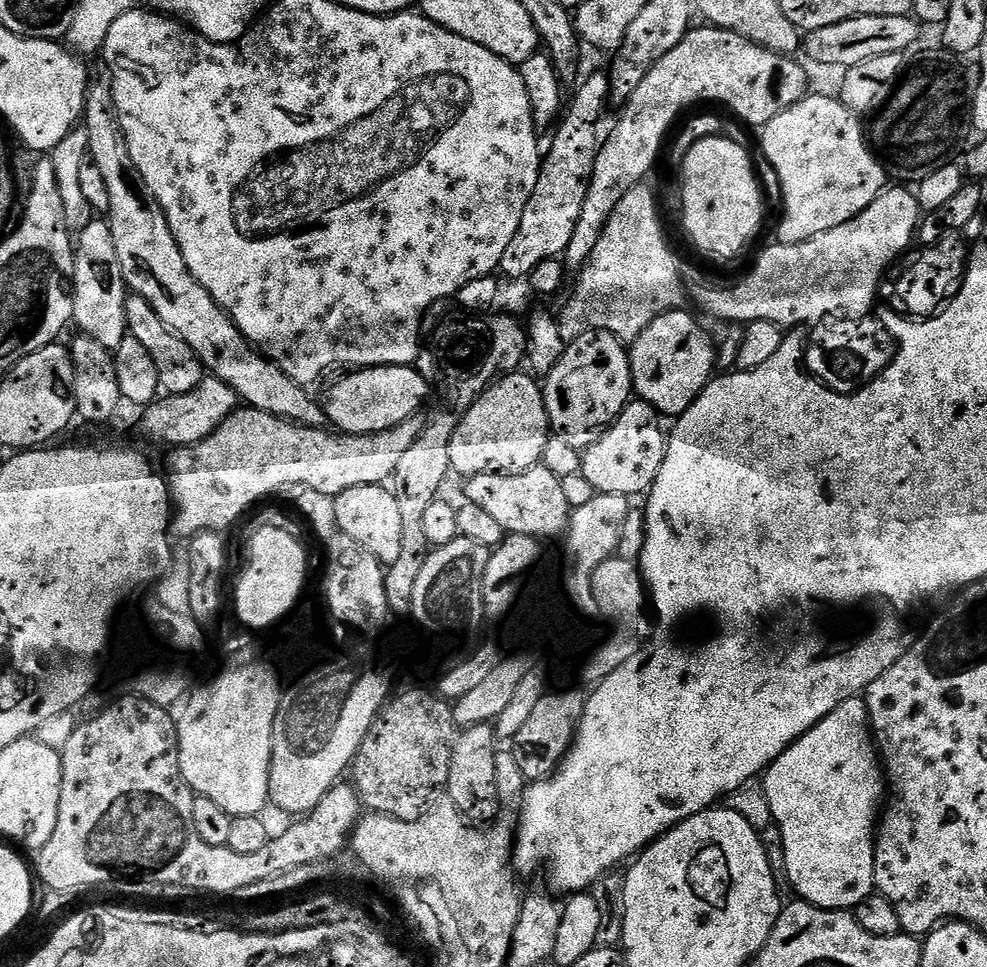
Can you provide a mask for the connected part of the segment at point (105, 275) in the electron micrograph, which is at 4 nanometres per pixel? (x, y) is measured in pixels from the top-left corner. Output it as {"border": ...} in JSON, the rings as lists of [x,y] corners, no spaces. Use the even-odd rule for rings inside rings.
{"border":[[[92,218],[79,229],[74,240],[74,274],[72,275],[72,319],[75,327],[83,335],[94,338],[94,342],[102,342],[109,350],[116,349],[128,335],[126,322],[126,302],[130,289],[124,282],[122,266],[118,262],[118,250],[114,250],[114,234],[110,234],[107,219]]]}

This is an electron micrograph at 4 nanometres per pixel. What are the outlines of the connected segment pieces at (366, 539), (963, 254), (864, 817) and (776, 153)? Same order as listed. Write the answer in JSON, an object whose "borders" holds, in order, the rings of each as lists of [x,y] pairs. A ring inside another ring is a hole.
{"borders":[[[[384,484],[350,486],[350,490],[342,490],[342,494],[334,498],[333,504],[339,535],[350,537],[382,566],[398,562],[398,553],[402,551],[402,517],[391,487]]],[[[944,234],[937,244],[924,248],[921,252],[912,250],[899,261],[895,269],[896,280],[883,281],[878,293],[879,299],[888,303],[887,307],[902,318],[923,320],[935,314],[941,304],[945,303],[957,291],[964,279],[966,265],[970,259],[970,248],[963,235]]],[[[855,696],[846,702],[842,702],[842,706],[838,706],[838,710],[834,710],[825,720],[818,722],[818,726],[814,726],[806,735],[793,742],[763,773],[762,787],[772,811],[774,825],[781,831],[785,850],[785,874],[793,884],[797,897],[803,903],[812,904],[816,908],[855,910],[867,896],[873,895],[876,886],[876,875],[874,874],[874,862],[876,861],[875,839],[878,831],[878,817],[882,812],[882,801],[886,796],[886,772],[882,767],[878,749],[870,731],[868,705],[864,703],[860,696]]],[[[809,94],[763,125],[760,144],[764,147],[765,158],[772,163],[780,179],[780,192],[784,195],[779,243],[797,244],[814,238],[814,234],[826,234],[826,230],[834,230],[834,226],[842,226],[842,222],[850,222],[850,218],[862,214],[862,210],[866,210],[866,206],[884,191],[884,165],[874,155],[860,124],[861,117],[855,116],[839,99]]]]}

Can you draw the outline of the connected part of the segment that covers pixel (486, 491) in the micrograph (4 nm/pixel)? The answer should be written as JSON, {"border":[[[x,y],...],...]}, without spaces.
{"border":[[[538,463],[532,468],[527,468],[524,472],[487,472],[477,476],[467,477],[464,488],[467,503],[479,506],[486,510],[496,521],[498,526],[502,526],[505,533],[513,536],[556,536],[565,531],[568,527],[568,517],[570,515],[570,503],[568,504],[568,492],[565,481],[559,480],[550,470],[546,470],[543,463]]]}

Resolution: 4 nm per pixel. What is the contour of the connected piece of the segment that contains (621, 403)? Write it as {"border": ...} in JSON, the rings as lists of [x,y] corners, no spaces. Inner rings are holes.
{"border":[[[597,328],[584,332],[567,345],[558,364],[542,380],[551,435],[583,450],[619,418],[634,396],[629,355],[625,341]]]}

